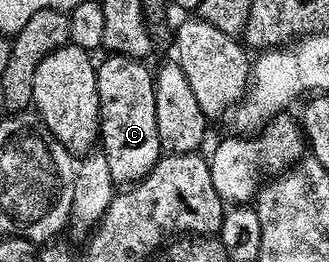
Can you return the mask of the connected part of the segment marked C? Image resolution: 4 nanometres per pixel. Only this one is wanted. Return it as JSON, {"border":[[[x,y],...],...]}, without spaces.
{"border":[[[114,53],[105,58],[104,62],[96,65],[100,104],[98,141],[106,155],[106,163],[110,163],[113,182],[135,183],[147,177],[162,156],[154,103],[156,79],[153,70],[148,70],[139,57],[125,57],[123,53]]]}

